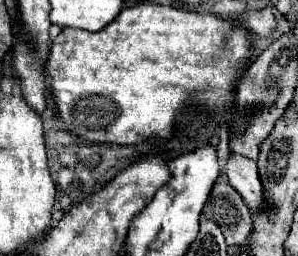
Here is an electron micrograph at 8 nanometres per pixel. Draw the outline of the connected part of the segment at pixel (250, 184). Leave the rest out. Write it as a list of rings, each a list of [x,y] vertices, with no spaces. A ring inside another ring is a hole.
[[[231,153],[223,173],[227,175],[231,187],[239,191],[239,195],[243,197],[243,201],[247,203],[247,207],[251,211],[261,209],[261,205],[263,205],[263,185],[259,181],[255,161],[247,159],[243,155]]]

